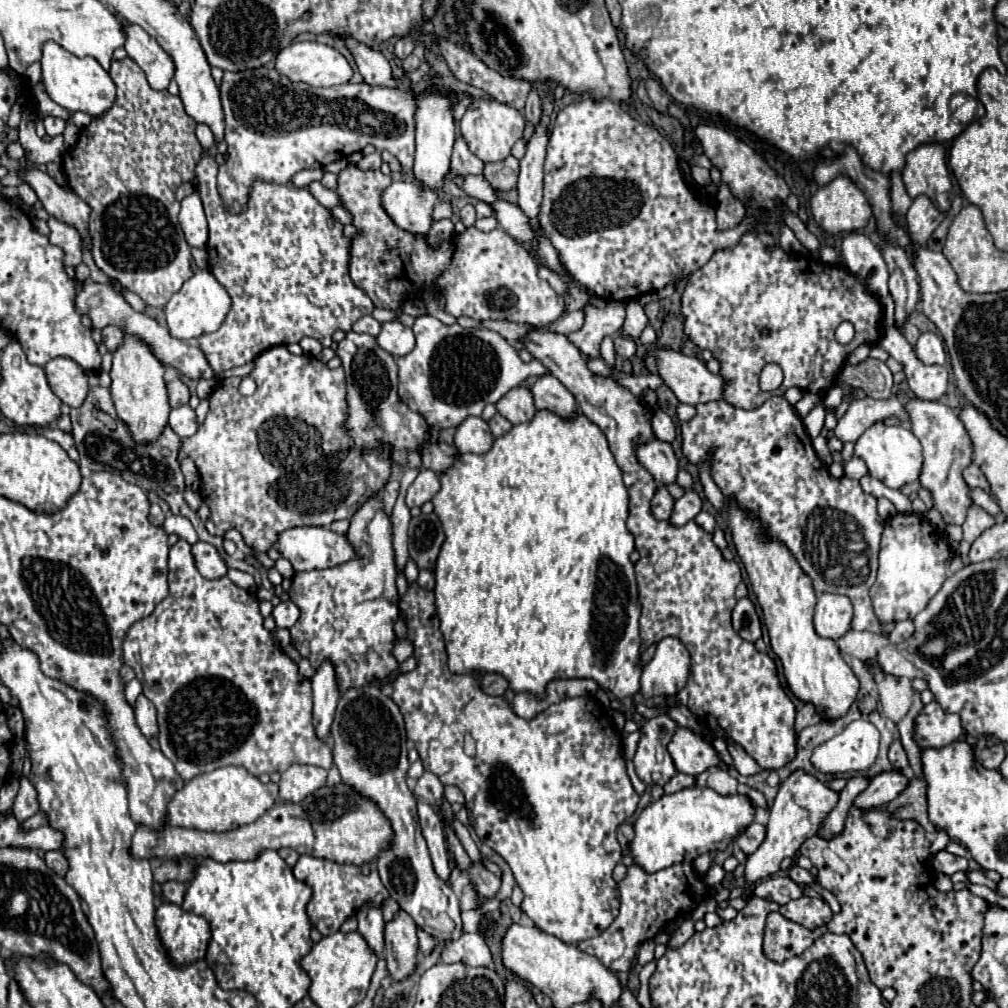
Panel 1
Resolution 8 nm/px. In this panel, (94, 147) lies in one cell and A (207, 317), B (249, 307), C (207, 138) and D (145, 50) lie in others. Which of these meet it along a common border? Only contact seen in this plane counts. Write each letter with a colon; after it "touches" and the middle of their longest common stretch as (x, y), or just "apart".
A: touches (179, 288)
B: touches (196, 166)
C: touches (198, 138)
D: touches (145, 75)

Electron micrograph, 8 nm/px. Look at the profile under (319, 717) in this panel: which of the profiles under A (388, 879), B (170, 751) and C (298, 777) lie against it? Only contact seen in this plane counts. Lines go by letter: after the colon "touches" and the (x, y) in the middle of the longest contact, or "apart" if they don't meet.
A: touches (334, 714)
B: touches (311, 714)
C: apart

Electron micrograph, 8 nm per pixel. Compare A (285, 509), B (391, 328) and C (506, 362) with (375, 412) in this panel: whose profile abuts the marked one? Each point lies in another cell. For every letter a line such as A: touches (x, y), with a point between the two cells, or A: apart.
A: touches (346, 430)
B: touches (384, 349)
C: touches (406, 401)

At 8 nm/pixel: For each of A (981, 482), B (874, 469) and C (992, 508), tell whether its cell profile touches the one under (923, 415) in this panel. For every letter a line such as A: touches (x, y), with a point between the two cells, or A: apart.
A: touches (964, 478)
B: touches (921, 448)
C: touches (970, 496)

